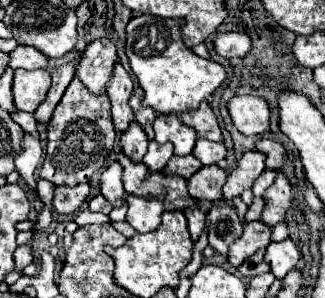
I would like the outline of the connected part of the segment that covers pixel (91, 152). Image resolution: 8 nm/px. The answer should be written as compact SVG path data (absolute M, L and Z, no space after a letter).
M75 78L65 90L61 102L57 104L49 124L47 124L47 156L41 166L39 176L53 186L75 186L89 182L89 178L107 164L113 154L115 126L111 120L111 104L107 94L91 94L83 88L83 82Z

